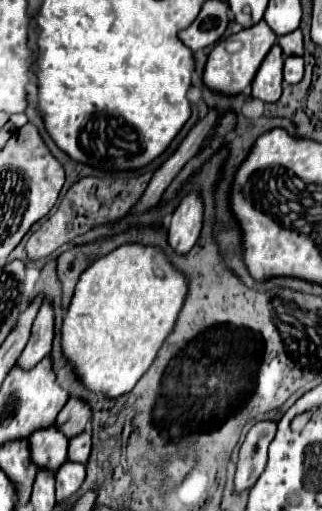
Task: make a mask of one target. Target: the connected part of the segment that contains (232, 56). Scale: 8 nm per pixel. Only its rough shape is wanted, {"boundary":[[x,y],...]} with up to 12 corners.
{"boundary":[[265,21],[219,41],[207,57],[203,83],[213,93],[245,91],[277,37]]}

